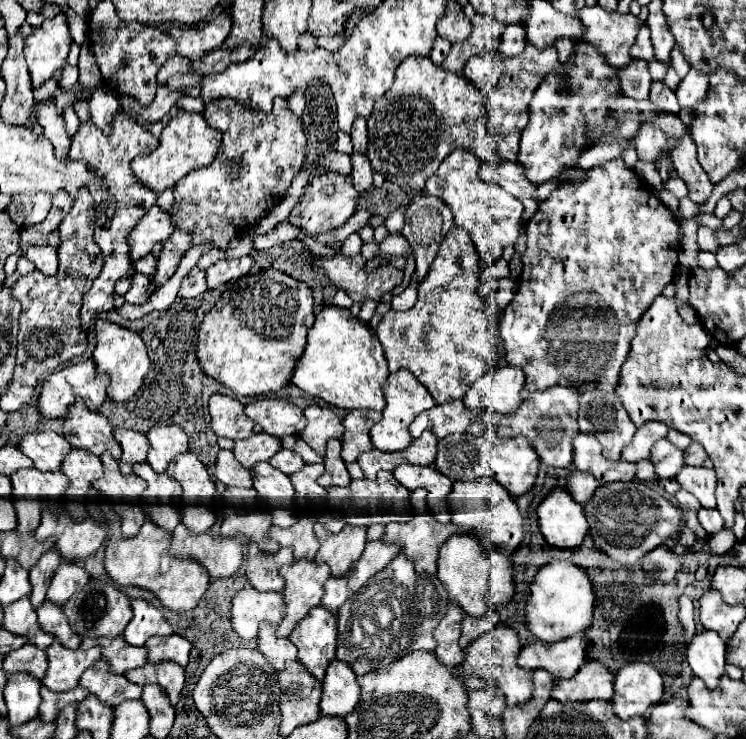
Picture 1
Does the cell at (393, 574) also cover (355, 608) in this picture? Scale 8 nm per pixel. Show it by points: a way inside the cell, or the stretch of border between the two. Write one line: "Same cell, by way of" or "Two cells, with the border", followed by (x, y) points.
Same cell, by way of (374, 589)

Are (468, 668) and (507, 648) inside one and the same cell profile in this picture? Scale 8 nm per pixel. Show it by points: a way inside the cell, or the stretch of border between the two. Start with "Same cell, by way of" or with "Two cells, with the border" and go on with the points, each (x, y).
Same cell, by way of (488, 659)

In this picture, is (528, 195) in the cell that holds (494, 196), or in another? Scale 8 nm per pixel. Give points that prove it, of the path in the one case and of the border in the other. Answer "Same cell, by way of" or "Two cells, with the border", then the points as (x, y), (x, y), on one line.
Two cells, with the border (482, 164), (480, 165), (479, 172), (480, 179), (504, 188), (523, 203), (525, 207), (523, 222), (525, 224)

